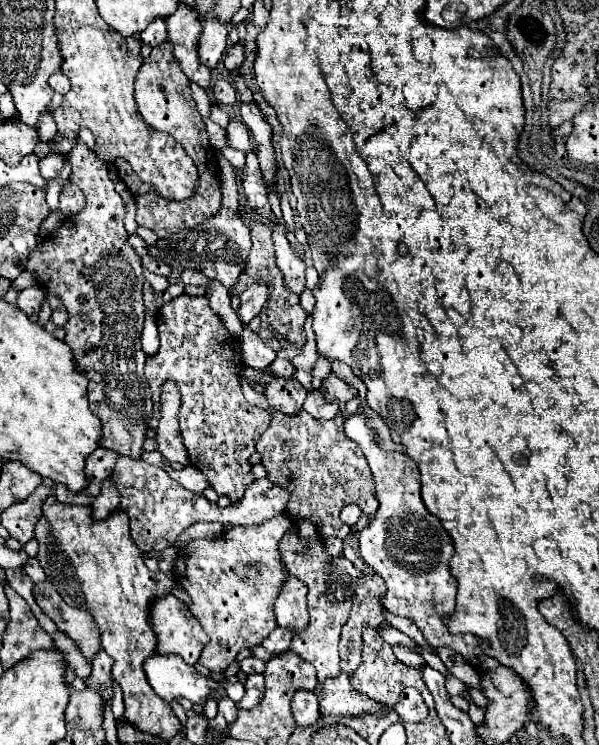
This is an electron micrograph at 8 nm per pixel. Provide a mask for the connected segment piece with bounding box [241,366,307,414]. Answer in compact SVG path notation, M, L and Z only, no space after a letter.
M243 366L241 376L259 380L265 386L267 402L275 410L285 412L285 414L301 412L307 390L295 378L275 378L275 376L267 374L267 370L255 370L255 368L249 368L249 366Z

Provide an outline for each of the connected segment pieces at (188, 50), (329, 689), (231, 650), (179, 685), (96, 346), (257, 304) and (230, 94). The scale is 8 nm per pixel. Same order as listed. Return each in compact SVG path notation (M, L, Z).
M179 4L177 12L167 18L167 32L169 42L173 44L173 56L181 64L185 76L189 76L189 80L199 84L203 90L209 90L213 72L199 64L199 54L195 52L199 32L203 32L201 22L197 20L197 12L185 4Z
M339 672L339 676L329 676L323 684L315 686L313 692L319 700L319 712L323 716L359 716L359 714L375 714L381 716L385 708L365 694L355 692L349 684L349 674Z
M279 514L255 528L231 528L219 538L191 540L179 550L173 574L191 596L189 612L211 638L199 658L209 670L223 672L239 650L261 644L277 626L273 602L287 578L277 546L289 528L291 520Z
M153 654L147 658L145 674L155 694L165 702L185 698L195 706L203 706L211 696L209 680L201 676L193 666L185 664L179 656Z
M81 140L69 152L69 162L73 166L69 180L83 190L87 204L81 212L65 218L61 228L55 230L43 244L39 244L31 252L27 270L37 274L41 286L49 294L59 296L69 312L69 322L65 326L65 342L73 350L77 370L89 378L89 408L95 416L99 416L103 424L103 448L109 448L119 456L129 456L137 460L145 452L143 442L147 438L149 422L153 418L151 388L143 376L147 356L141 350L141 330L145 318L143 268L137 252L129 244L129 234L123 228L125 206L121 196L113 188L105 162L101 162Z
M251 284L243 294L241 294L241 306L239 306L239 318L243 324L249 324L253 316L257 316L265 302L269 298L269 286L267 284Z
M215 80L213 82L213 98L221 108L233 106L237 102L237 90L229 80Z

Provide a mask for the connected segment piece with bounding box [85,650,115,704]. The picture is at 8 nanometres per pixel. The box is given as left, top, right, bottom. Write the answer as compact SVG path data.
M101 650L97 656L95 656L95 660L91 662L91 666L93 666L93 672L91 672L91 678L87 678L85 680L85 684L89 686L89 688L93 688L95 692L99 692L101 694L101 698L103 698L103 704L107 704L111 698L113 698L113 682L111 682L111 656L105 652L105 650Z

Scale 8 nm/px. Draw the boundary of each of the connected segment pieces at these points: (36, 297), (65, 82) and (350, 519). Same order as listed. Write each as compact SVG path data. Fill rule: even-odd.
M33 286L33 288L27 288L27 290L21 290L19 296L17 296L15 306L21 308L27 316L37 314L43 296L45 296L45 292L43 292L43 288L39 288L39 286Z
M55 72L51 78L49 78L49 86L61 94L67 94L71 90L69 86L69 78L63 74L63 72Z
M345 506L341 512L341 520L349 526L353 526L359 520L359 516L361 516L361 510L357 506Z

